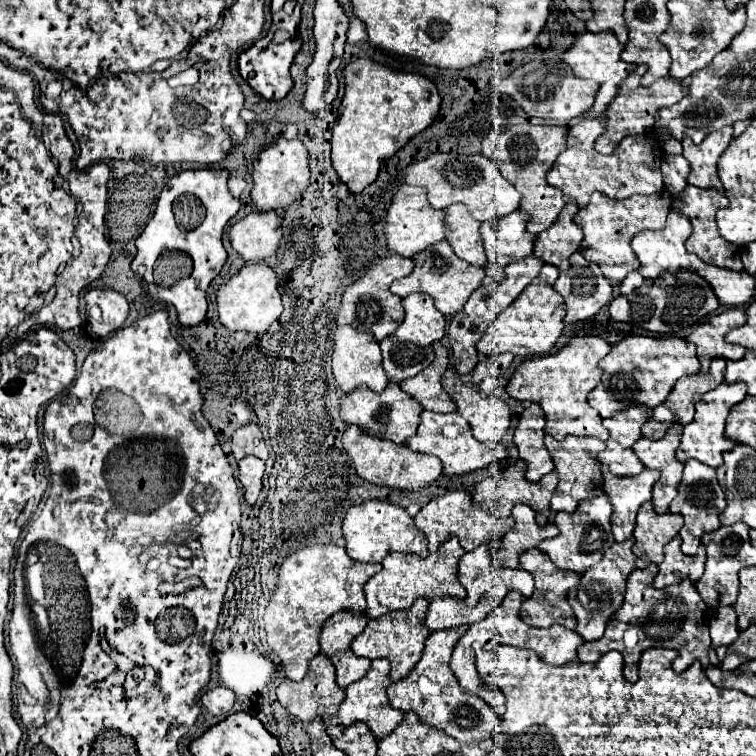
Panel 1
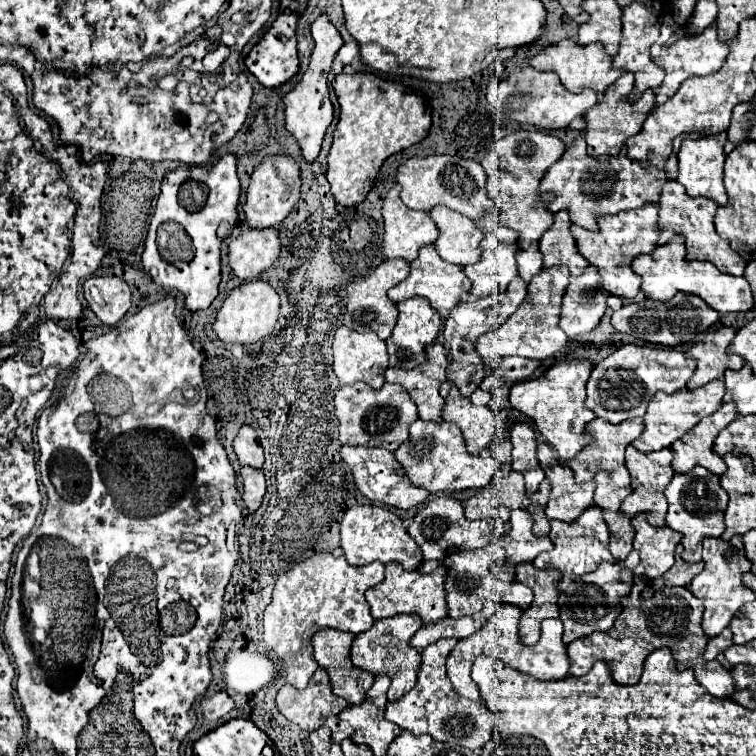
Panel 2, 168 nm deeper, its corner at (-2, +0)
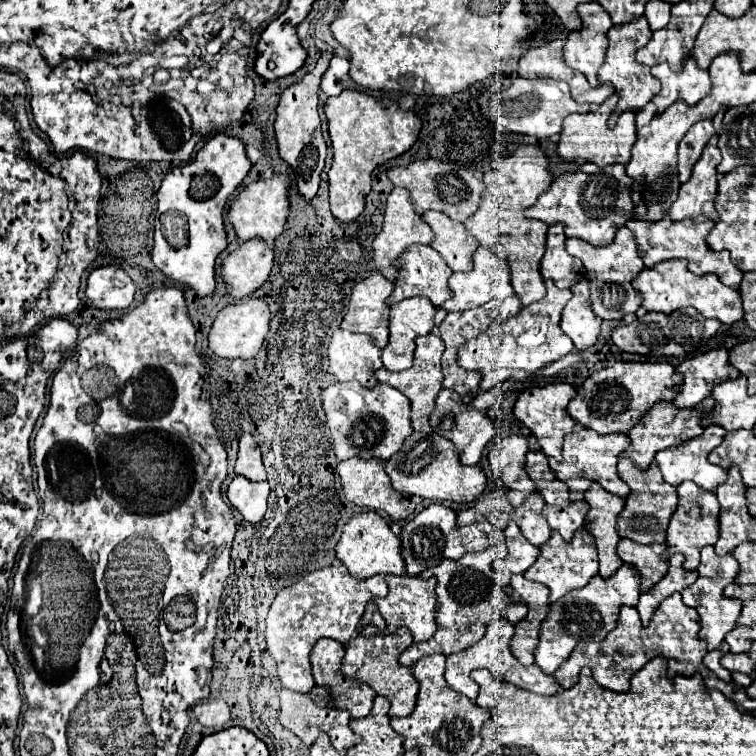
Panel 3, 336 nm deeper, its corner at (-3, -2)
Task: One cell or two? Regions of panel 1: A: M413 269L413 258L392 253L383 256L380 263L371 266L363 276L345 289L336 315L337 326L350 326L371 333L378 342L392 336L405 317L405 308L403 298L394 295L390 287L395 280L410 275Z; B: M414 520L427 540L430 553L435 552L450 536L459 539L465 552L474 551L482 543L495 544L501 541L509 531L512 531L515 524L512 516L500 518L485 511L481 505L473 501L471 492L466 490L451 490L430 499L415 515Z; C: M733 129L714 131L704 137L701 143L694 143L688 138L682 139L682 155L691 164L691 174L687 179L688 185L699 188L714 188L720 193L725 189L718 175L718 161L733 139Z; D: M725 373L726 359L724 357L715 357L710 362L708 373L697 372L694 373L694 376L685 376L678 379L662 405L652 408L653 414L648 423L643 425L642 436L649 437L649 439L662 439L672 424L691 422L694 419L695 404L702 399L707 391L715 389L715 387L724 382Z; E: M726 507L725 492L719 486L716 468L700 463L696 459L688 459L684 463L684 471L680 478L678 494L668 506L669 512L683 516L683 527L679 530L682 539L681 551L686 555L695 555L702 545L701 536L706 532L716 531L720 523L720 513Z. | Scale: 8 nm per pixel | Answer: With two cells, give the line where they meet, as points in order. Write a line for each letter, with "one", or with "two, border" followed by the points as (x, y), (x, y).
A: one
B: one
C: one
D: one
E: one

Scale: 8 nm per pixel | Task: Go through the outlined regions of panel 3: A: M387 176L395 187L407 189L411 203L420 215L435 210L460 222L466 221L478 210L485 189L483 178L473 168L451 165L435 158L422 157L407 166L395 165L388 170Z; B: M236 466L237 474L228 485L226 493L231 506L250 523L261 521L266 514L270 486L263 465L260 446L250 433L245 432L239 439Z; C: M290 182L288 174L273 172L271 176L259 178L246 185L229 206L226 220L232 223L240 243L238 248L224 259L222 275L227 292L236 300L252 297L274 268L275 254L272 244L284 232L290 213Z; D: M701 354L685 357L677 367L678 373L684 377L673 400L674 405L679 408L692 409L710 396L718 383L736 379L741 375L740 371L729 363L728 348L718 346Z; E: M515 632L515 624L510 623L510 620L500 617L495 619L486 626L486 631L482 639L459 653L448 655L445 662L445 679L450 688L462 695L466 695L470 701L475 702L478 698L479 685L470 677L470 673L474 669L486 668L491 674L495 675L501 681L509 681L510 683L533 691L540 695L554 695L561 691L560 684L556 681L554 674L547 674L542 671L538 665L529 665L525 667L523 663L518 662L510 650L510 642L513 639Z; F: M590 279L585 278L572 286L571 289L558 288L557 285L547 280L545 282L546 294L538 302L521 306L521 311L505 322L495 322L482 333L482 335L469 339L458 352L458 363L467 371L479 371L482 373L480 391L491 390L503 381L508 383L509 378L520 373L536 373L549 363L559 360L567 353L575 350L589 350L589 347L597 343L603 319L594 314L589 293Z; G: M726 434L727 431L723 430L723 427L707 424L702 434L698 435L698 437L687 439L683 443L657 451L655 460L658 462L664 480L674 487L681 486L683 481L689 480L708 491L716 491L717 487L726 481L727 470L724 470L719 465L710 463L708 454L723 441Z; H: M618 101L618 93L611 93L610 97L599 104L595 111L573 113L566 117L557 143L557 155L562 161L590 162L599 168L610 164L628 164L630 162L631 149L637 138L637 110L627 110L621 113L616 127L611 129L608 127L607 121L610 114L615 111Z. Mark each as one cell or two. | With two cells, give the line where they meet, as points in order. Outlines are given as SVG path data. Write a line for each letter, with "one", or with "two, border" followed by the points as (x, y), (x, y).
A: one
B: two, border (237, 475), (242, 474), (251, 480), (266, 481)
C: two, border (240, 242), (248, 238), (261, 237), (271, 245)
D: one
E: one
F: two, border (571, 289), (572, 294), (560, 311), (559, 327), (571, 340), (575, 349)
G: one
H: one

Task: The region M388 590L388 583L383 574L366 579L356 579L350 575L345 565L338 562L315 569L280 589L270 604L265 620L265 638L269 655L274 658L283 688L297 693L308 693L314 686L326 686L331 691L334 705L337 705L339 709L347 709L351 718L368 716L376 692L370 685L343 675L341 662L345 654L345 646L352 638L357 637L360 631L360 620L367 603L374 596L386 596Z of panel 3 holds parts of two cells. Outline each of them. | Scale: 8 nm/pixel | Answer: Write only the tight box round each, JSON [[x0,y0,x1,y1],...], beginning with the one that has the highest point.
[[265,562,388,693],[309,639,376,718]]

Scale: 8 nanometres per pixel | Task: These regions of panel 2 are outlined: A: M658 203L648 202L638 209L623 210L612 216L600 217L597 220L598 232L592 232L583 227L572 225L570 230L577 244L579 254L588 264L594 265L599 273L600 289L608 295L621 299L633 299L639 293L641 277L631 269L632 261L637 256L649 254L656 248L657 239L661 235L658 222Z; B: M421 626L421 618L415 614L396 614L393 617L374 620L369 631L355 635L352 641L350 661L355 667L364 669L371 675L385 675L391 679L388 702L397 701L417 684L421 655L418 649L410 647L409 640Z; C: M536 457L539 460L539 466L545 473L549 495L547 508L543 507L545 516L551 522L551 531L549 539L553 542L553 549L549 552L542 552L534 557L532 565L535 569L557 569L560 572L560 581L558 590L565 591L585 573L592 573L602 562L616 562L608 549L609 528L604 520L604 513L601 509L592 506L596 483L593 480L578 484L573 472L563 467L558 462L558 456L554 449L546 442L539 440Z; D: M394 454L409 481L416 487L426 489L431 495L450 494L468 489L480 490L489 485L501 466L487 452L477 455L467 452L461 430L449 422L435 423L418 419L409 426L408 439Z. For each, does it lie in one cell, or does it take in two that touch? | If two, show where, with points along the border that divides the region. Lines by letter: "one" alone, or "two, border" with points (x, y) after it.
A: one
B: one
C: two, border (592, 506), (588, 506), (571, 523), (555, 519), (550, 521)
D: one

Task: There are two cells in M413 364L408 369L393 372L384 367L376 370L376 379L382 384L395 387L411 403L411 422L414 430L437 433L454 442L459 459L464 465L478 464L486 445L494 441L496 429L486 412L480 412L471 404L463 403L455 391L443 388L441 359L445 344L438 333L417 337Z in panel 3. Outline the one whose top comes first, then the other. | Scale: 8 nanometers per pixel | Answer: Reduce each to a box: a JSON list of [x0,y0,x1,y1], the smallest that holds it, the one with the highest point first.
[[375,332,445,434],[430,388,496,465]]

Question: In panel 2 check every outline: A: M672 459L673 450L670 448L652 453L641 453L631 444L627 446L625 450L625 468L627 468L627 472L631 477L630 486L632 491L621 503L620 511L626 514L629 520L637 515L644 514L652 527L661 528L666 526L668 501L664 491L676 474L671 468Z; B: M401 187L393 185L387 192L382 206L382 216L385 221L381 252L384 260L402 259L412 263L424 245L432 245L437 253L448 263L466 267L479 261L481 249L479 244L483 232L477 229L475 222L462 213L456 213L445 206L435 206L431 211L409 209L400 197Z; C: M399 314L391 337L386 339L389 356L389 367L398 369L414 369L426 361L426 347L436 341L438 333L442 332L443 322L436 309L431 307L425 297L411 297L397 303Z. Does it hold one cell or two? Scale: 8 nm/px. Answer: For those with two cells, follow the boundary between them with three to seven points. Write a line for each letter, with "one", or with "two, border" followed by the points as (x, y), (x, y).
A: one
B: two, border (428, 211), (428, 217), (438, 230), (436, 239), (431, 243)
C: one

